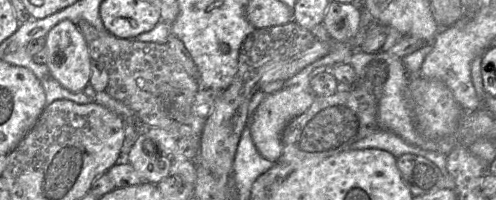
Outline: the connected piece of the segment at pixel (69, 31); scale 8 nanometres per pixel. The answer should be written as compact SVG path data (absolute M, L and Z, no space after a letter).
M63 20L46 36L47 62L51 75L70 92L82 92L91 77L88 45L77 24Z

